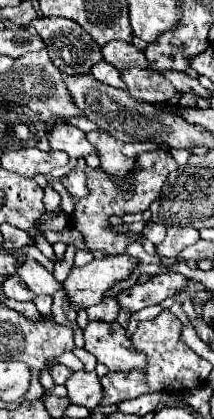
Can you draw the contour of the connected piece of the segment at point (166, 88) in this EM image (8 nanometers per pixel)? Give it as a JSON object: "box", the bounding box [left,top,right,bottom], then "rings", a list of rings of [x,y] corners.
{"box":[121,68,177,102],"rings":[[[125,68],[121,72],[121,80],[131,96],[145,102],[171,100],[177,92],[161,72],[153,72],[151,68]]]}

